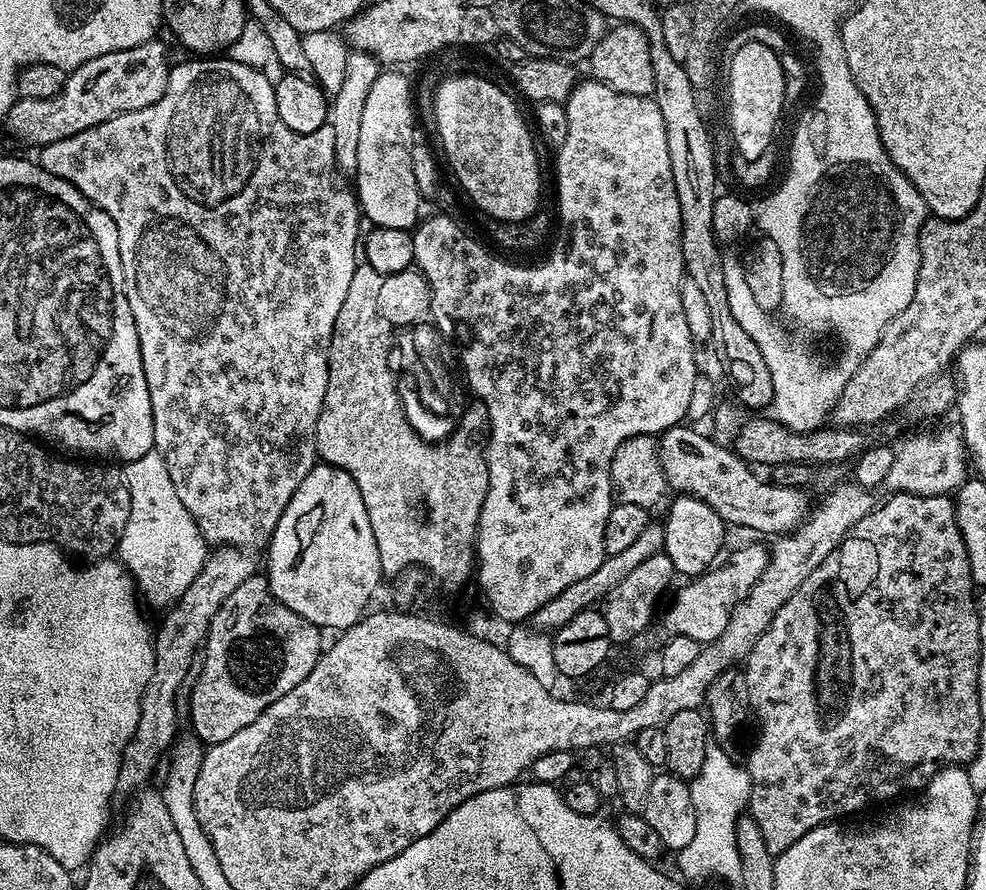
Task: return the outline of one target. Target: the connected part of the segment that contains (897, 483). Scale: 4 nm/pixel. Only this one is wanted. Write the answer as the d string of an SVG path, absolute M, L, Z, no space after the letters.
M959 427L940 428L937 432L922 432L896 448L894 466L883 482L889 493L910 492L919 496L946 496L955 493L964 483L970 468L970 457L964 446L964 433Z

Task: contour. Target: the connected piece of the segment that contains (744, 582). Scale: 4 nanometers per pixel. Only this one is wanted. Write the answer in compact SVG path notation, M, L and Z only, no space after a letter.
M748 544L740 548L728 564L721 563L711 570L687 581L688 584L672 600L668 613L664 616L665 633L668 636L685 636L694 638L701 646L712 643L726 630L726 622L730 622L730 614L750 594L750 590L766 570L770 552L760 544Z

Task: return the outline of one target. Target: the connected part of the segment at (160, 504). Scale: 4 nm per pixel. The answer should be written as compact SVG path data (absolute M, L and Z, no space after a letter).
M158 451L142 454L142 458L129 460L123 465L124 481L130 490L130 518L126 518L126 530L120 535L118 559L136 581L141 597L144 596L156 608L171 609L180 600L190 584L204 569L204 561L210 555L190 510L182 506L174 482L170 482L170 470Z

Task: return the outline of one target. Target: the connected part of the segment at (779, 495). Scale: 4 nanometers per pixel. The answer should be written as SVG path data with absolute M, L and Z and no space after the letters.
M686 424L668 428L661 433L658 443L660 461L669 487L677 493L696 496L706 502L724 520L725 525L742 526L773 536L787 535L804 520L810 510L803 489L768 480L763 483L753 473L753 467L733 449L713 437L710 439L686 427Z

